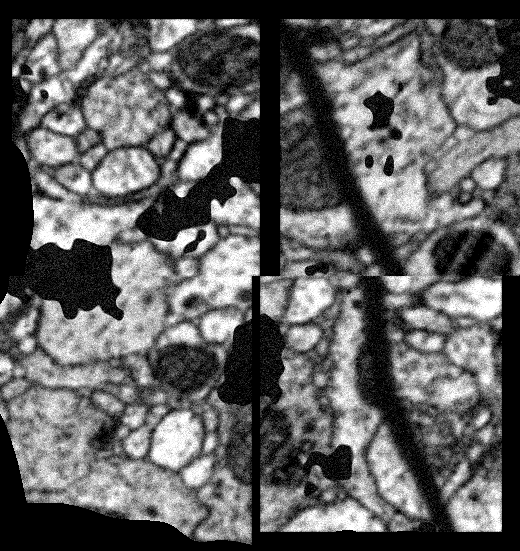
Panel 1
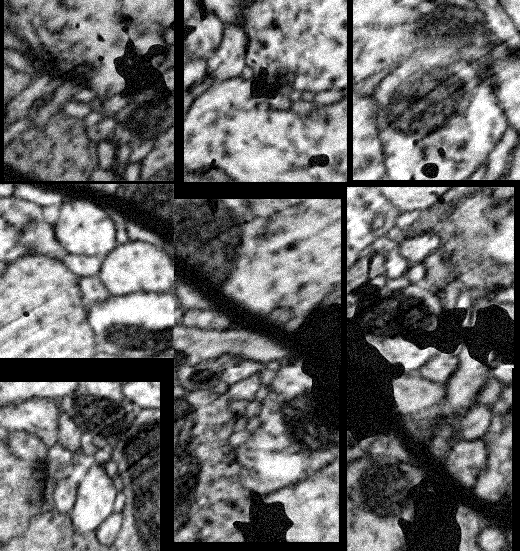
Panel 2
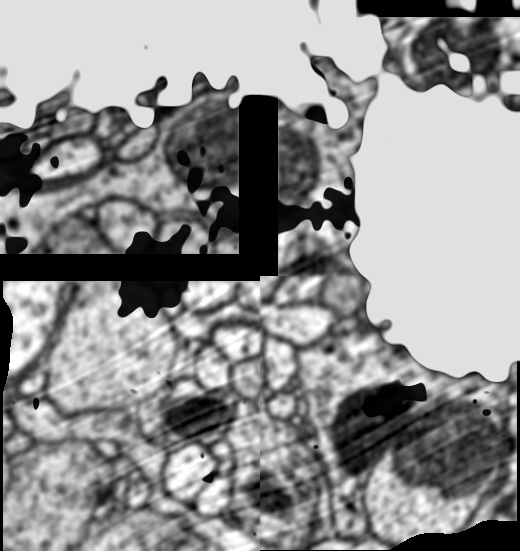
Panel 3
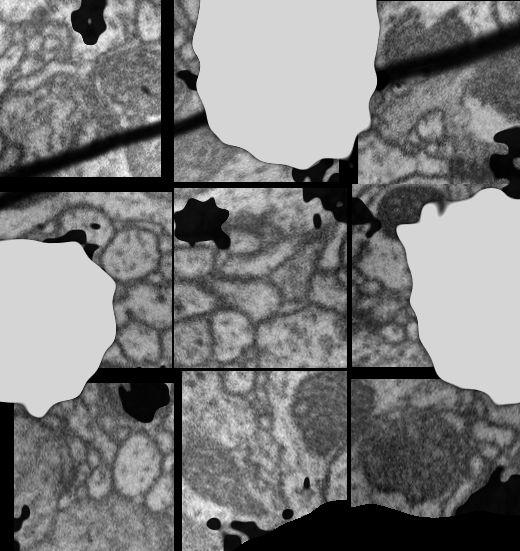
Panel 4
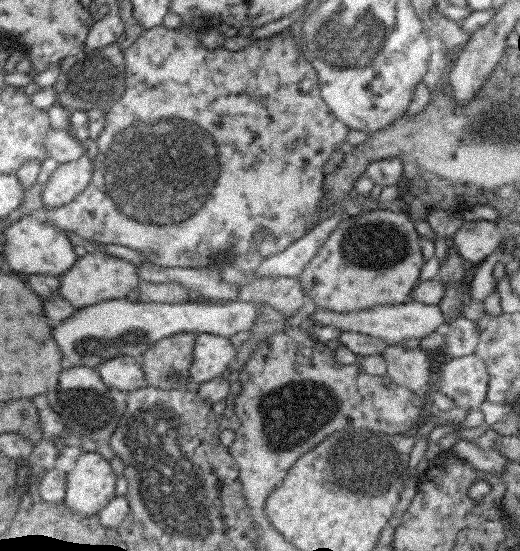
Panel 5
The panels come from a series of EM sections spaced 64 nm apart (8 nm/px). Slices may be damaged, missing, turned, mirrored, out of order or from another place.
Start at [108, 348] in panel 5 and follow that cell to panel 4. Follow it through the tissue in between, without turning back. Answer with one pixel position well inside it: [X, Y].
[157, 307]

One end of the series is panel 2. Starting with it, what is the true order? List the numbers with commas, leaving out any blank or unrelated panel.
2, 5, 1, 4, 3

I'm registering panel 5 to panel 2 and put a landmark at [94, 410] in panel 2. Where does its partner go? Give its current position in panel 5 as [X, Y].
[75, 402]

